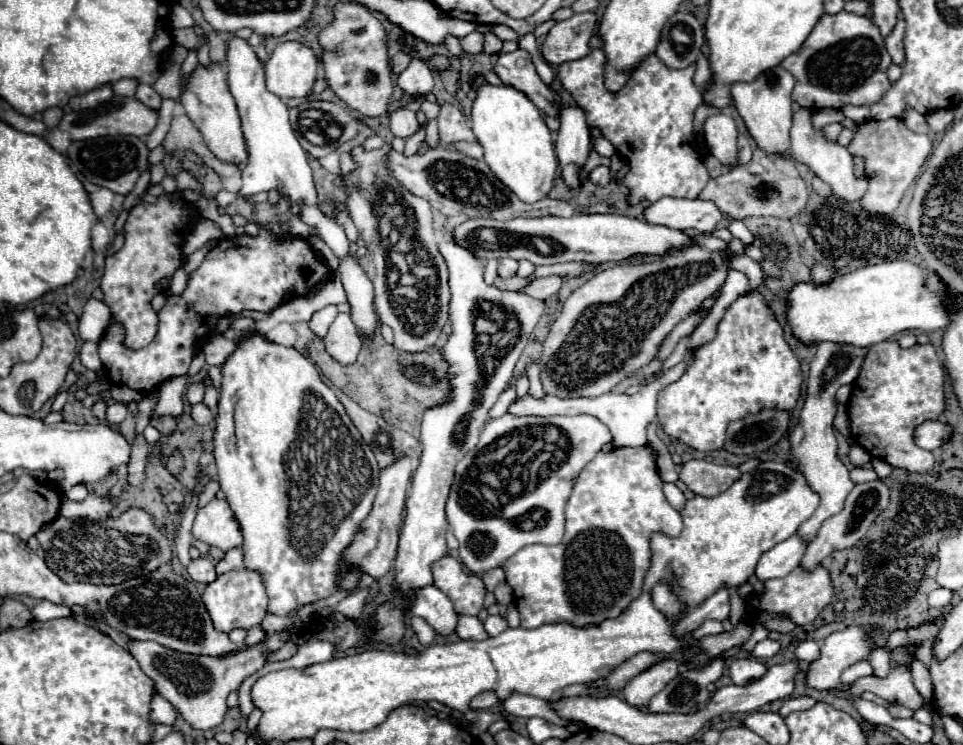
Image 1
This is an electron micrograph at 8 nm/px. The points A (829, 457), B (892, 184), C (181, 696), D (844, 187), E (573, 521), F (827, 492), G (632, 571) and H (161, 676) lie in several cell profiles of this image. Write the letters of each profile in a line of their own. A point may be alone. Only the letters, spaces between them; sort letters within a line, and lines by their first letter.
A F
B
C H
D
E G

